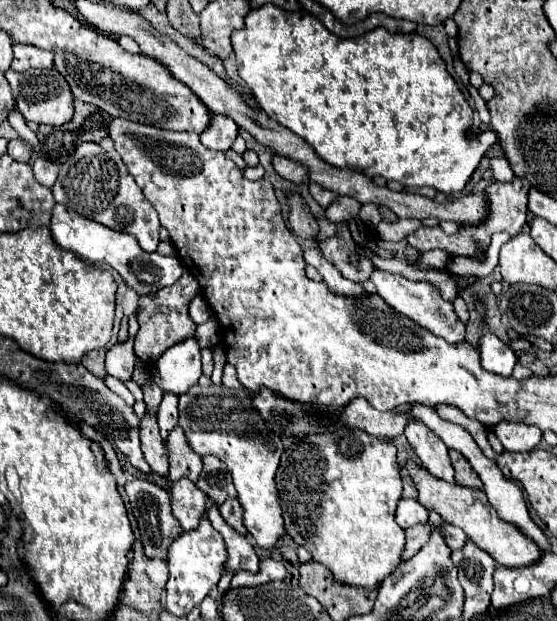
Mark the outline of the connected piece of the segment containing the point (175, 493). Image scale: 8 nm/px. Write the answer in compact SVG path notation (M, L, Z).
M190 479L170 483L170 495L172 495L172 513L180 521L182 531L196 529L206 511L206 495Z

